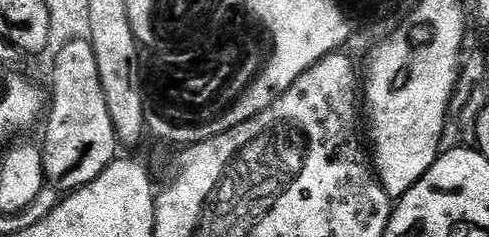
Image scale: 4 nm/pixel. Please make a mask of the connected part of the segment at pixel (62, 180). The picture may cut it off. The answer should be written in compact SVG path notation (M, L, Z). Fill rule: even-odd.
M90 41L69 43L55 56L52 67L50 92L54 95L54 105L51 108L49 105L44 120L46 137L40 143L42 169L46 175L46 184L55 193L69 194L83 188L110 167L116 159L114 151L119 151L120 145L108 114L108 104L104 102L100 72Z

